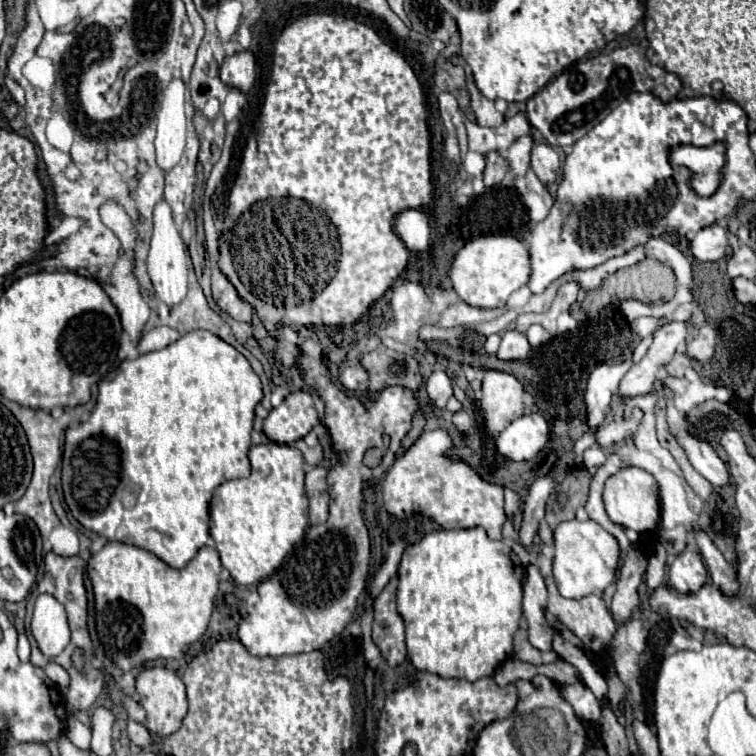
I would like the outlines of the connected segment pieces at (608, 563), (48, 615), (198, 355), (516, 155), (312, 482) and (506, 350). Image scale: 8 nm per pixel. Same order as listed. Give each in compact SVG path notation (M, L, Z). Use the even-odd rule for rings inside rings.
M564 521L554 529L554 579L566 599L582 599L590 593L600 595L614 579L618 569L618 541L594 521Z
M40 595L36 599L32 617L32 635L46 657L56 657L70 643L66 611L52 595Z
M202 329L190 331L160 351L144 353L144 355L138 355L136 359L122 361L114 371L110 371L100 381L96 407L90 419L82 423L80 427L66 431L66 445L64 445L64 459L62 459L62 489L64 489L64 499L68 503L70 513L86 529L92 529L94 533L104 535L110 541L124 541L124 543L138 545L158 555L170 567L176 567L176 569L184 567L196 555L196 551L206 545L210 537L209 504L214 489L228 479L240 479L240 477L250 475L250 461L248 461L250 433L252 433L252 423L254 423L254 409L262 401L262 397L264 397L262 383L258 375L254 373L254 369L250 367L248 359L240 351L230 347L230 343L226 343L224 339L218 339L210 331L202 331Z
M522 135L522 139L516 139L512 143L512 147L506 151L506 159L510 163L510 173L514 177L526 175L528 167L530 167L530 151L534 147L534 139L532 135Z
M316 465L306 471L306 495L310 499L310 525L328 519L328 483L326 469Z
M510 329L510 331L504 333L500 349L498 349L496 355L500 359L512 361L512 359L526 359L528 353L530 353L530 343L528 343L526 335L516 331L516 329Z

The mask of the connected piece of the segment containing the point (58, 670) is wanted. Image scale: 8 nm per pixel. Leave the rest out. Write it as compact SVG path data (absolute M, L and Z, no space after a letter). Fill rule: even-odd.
M48 663L44 668L46 675L50 678L53 683L60 687L68 686L70 683L70 678L65 669L56 663Z

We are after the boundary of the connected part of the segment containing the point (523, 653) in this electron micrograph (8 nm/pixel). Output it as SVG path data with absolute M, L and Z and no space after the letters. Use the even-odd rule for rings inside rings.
M520 627L516 633L514 633L514 655L524 661L524 663L532 663L532 665L540 665L546 663L552 663L555 661L553 656L556 655L554 651L542 652L536 651L530 641L528 641L528 633L526 633L526 627Z

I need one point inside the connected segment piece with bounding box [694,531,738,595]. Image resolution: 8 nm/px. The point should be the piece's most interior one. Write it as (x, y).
(723, 575)

